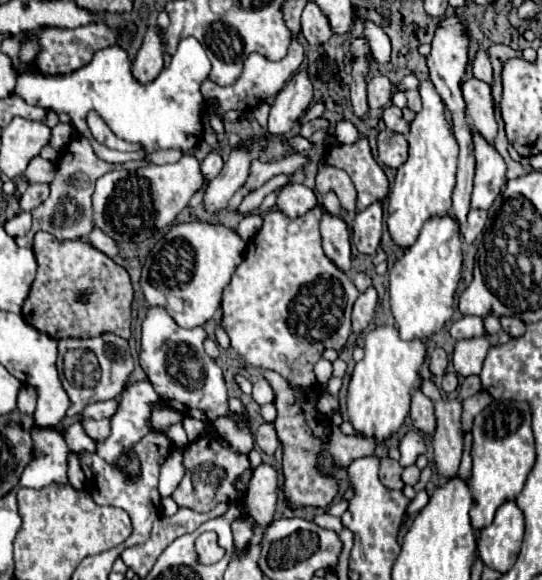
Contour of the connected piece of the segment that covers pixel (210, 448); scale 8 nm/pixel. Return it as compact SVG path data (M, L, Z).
M205 434L199 440L191 442L183 450L183 464L185 464L185 478L177 486L177 490L171 494L171 498L177 502L177 506L181 506L181 508L187 506L187 508L193 508L197 512L209 512L219 502L227 502L227 504L239 502L241 494L233 486L235 478L243 476L247 482L251 478L249 458L223 448L213 434Z

